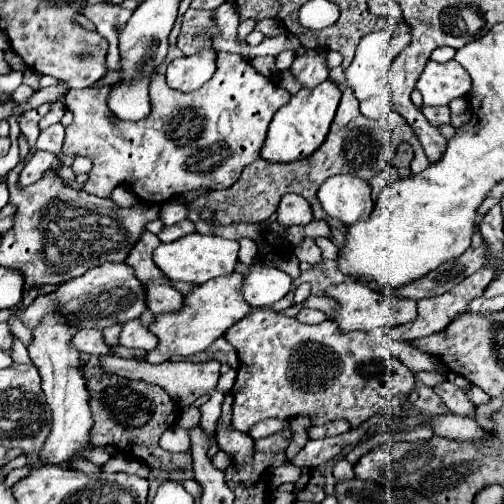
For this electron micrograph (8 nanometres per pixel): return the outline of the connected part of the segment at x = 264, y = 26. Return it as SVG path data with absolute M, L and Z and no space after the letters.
M268 17L268 19L258 21L258 23L256 23L256 29L258 29L260 33L264 33L266 37L274 37L274 35L284 33L284 25L282 25L278 19L274 19L274 17Z

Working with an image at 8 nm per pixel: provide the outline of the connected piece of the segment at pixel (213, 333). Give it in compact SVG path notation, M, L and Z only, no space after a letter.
M230 273L226 277L216 277L200 287L196 287L190 295L184 297L184 307L176 313L168 315L156 315L156 323L152 325L154 333L160 339L160 345L150 351L146 357L148 363L164 363L172 355L196 355L204 351L212 341L216 341L230 325L246 317L252 307L248 307L248 301L244 295L240 295L240 287L244 283L242 273Z

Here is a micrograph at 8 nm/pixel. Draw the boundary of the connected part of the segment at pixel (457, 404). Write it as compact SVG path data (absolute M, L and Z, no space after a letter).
M442 381L440 385L434 387L434 393L438 393L442 397L442 401L446 403L448 409L452 409L456 415L472 415L472 403L468 401L468 397L464 395L462 389L458 389L454 383L450 381Z

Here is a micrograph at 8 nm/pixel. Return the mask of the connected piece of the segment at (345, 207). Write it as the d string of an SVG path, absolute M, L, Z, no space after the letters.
M352 175L330 177L320 187L318 199L322 203L322 209L344 225L364 221L374 211L374 203L370 199L370 185Z

